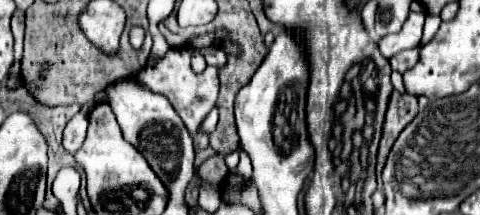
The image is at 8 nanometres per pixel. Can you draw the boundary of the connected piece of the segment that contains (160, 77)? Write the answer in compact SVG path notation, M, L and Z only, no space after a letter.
M170 49L156 66L146 66L136 78L140 84L144 84L152 92L164 94L170 104L174 106L176 114L186 124L188 132L194 136L200 130L202 120L208 116L208 112L216 106L218 98L218 68L208 66L204 72L196 74L191 68L192 53L189 50Z

